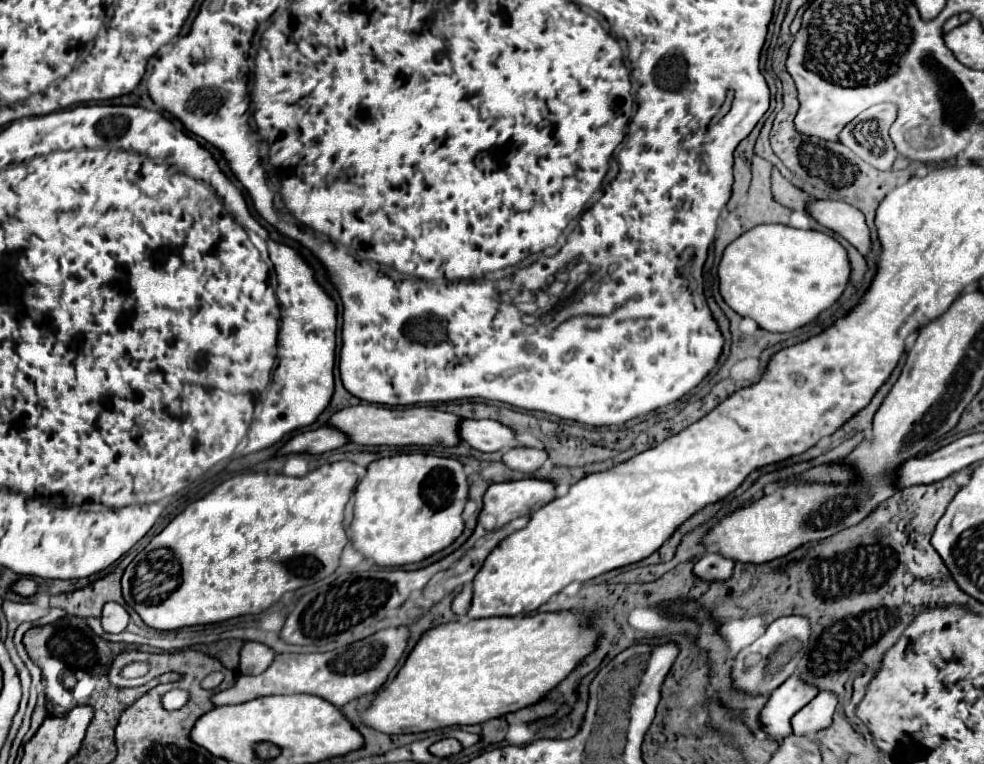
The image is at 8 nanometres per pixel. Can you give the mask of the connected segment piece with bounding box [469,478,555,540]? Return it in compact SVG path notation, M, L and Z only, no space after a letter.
M523 478L523 480L515 480L515 482L491 484L489 490L485 492L485 506L479 514L477 528L469 540L477 540L481 536L485 536L487 532L499 530L501 526L509 524L513 518L519 518L519 516L525 516L525 514L531 514L531 512L543 508L553 498L555 498L555 484L549 480L545 482L545 480L537 480L537 478Z

